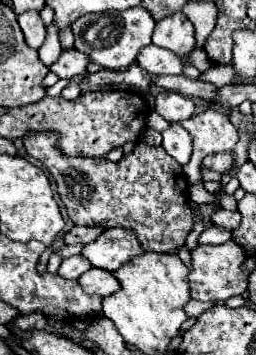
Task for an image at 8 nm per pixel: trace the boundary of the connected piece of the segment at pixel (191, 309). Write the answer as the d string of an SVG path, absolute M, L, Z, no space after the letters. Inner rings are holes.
M191 299L184 306L184 311L188 318L191 318L191 317L198 318L199 316L201 316L201 314L204 311L215 306L220 306L221 304L223 304L223 302L221 301L211 301L211 302L205 303L205 302L200 302L200 301Z

